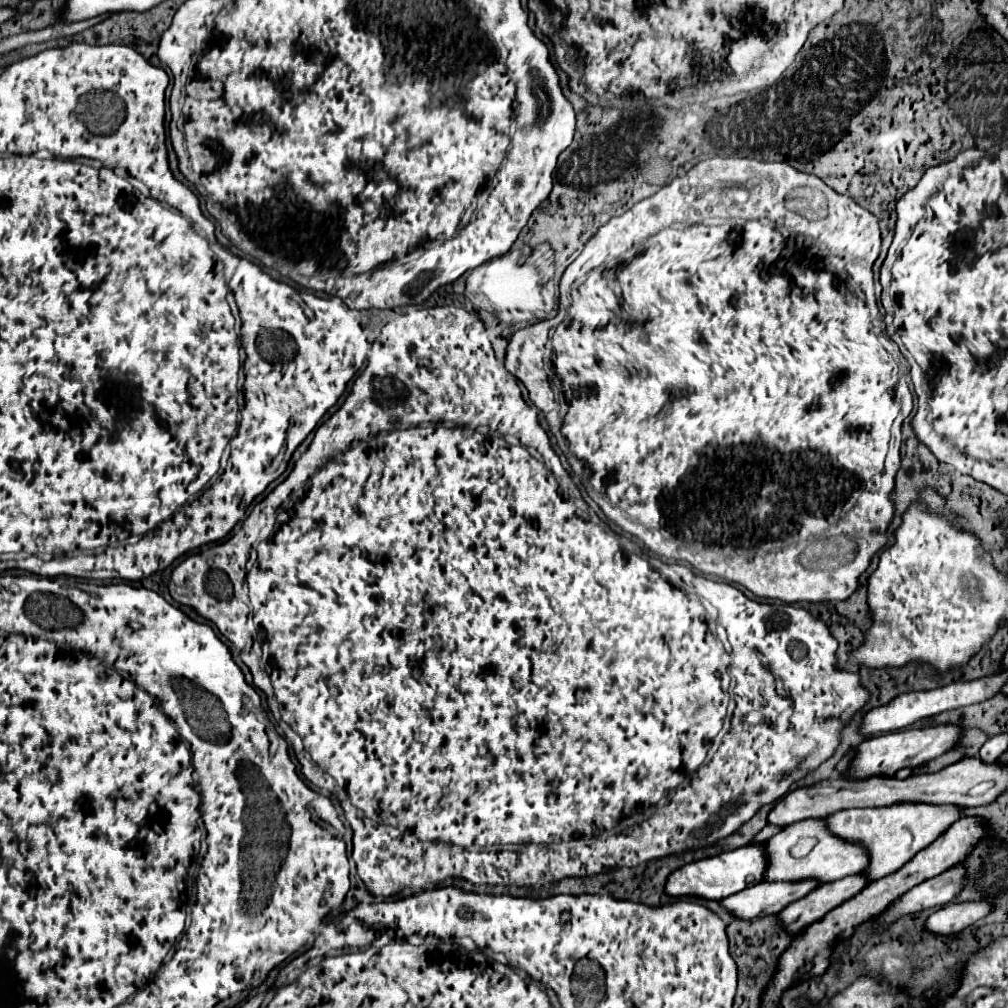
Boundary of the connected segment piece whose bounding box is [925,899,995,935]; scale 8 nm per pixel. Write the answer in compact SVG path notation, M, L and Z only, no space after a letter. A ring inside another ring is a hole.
M985 899L979 901L965 901L965 903L947 903L939 911L935 911L927 919L927 927L933 933L959 933L965 927L973 925L975 921L987 917L989 913L995 911L995 905L987 905Z

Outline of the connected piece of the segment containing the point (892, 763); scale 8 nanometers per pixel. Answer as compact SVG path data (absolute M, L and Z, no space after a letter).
M935 725L935 727L925 727L925 729L903 729L879 737L865 739L857 747L857 757L849 767L847 777L849 779L869 779L875 775L881 777L893 777L899 769L903 767L917 767L921 763L931 761L933 757L939 757L941 753L953 749L963 735L961 725Z

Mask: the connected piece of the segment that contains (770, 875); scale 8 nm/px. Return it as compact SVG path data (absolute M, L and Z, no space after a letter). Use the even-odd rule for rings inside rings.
M805 819L783 827L781 833L769 839L767 857L769 857L769 867L765 873L765 881L799 881L813 877L819 879L821 883L829 883L843 879L847 875L855 875L863 871L865 865L869 865L869 849L865 849L865 845L857 847L851 845L851 841L841 841L841 837L833 837L833 833L829 833L829 825L825 825L825 819ZM803 837L813 837L817 839L817 843L805 857L793 857L791 849Z

